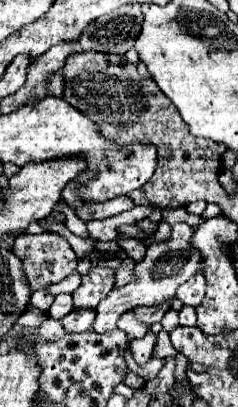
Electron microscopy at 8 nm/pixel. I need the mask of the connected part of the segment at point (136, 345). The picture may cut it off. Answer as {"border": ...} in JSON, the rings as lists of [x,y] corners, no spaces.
{"border":[[[157,322],[151,328],[151,332],[143,339],[135,339],[129,344],[132,356],[139,365],[143,365],[151,360],[157,334],[162,330],[162,325]]]}

